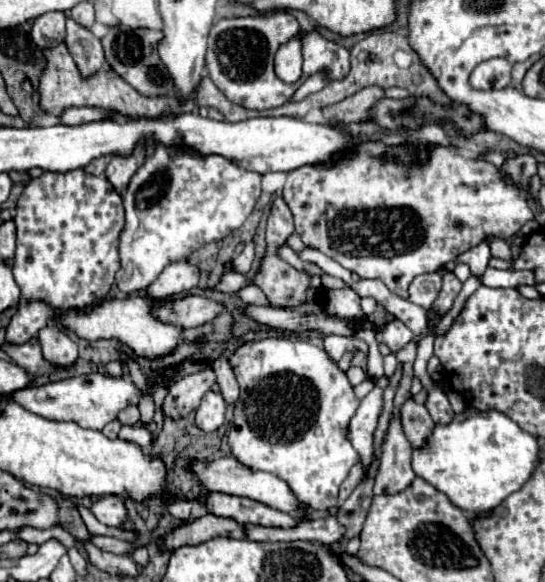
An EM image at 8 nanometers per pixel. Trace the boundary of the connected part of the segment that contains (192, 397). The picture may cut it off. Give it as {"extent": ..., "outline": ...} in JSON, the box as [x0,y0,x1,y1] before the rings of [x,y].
{"extent":[163,367,217,419],"outline":[[[205,367],[189,377],[183,377],[181,381],[173,383],[169,387],[169,395],[165,399],[165,405],[163,405],[163,413],[173,417],[173,419],[179,419],[179,417],[185,417],[189,415],[193,409],[199,407],[199,401],[201,397],[217,383],[217,375],[213,369]]]}

